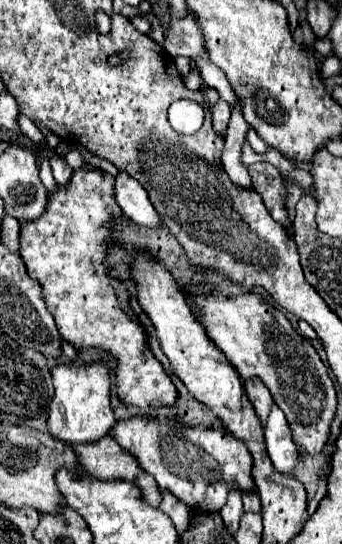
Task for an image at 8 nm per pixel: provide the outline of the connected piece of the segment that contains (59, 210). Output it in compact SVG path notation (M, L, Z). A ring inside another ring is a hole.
M82 165L72 173L68 185L56 185L56 191L48 193L44 215L20 223L20 257L28 275L42 285L42 297L62 339L72 343L74 349L100 347L112 353L118 359L116 385L120 401L150 411L150 407L174 405L178 393L162 363L150 353L144 331L134 321L126 287L112 287L112 279L106 275L104 255L110 221L122 215L112 197L112 183L112 175ZM120 291L122 299L118 299Z

